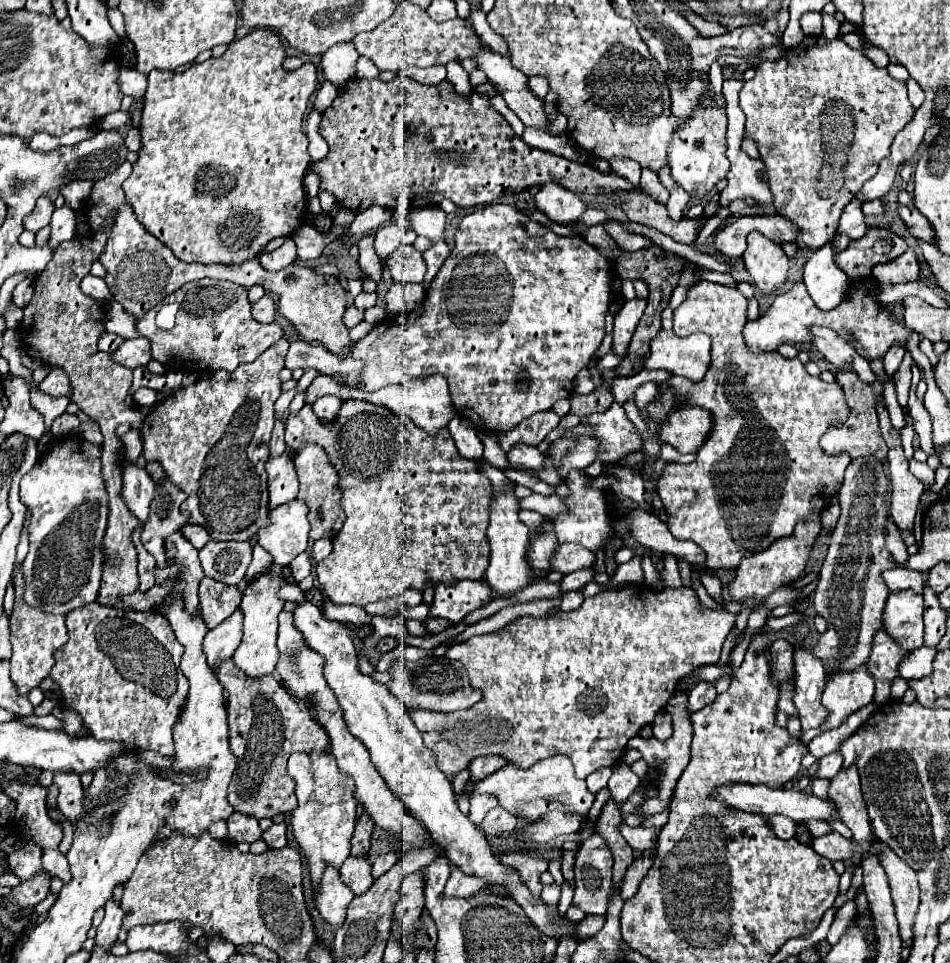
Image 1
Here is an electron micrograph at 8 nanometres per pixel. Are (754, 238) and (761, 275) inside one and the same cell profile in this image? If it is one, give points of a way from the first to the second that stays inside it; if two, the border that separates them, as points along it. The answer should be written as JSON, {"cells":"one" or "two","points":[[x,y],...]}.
{"cells":"one","points":[[765,266]]}

